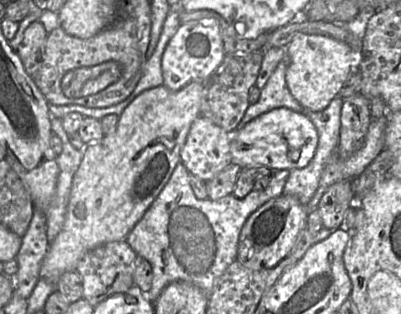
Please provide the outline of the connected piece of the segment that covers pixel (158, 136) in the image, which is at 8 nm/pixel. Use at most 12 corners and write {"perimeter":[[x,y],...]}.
{"perimeter":[[205,83],[145,90],[85,146],[42,260],[126,240],[180,162]]}

